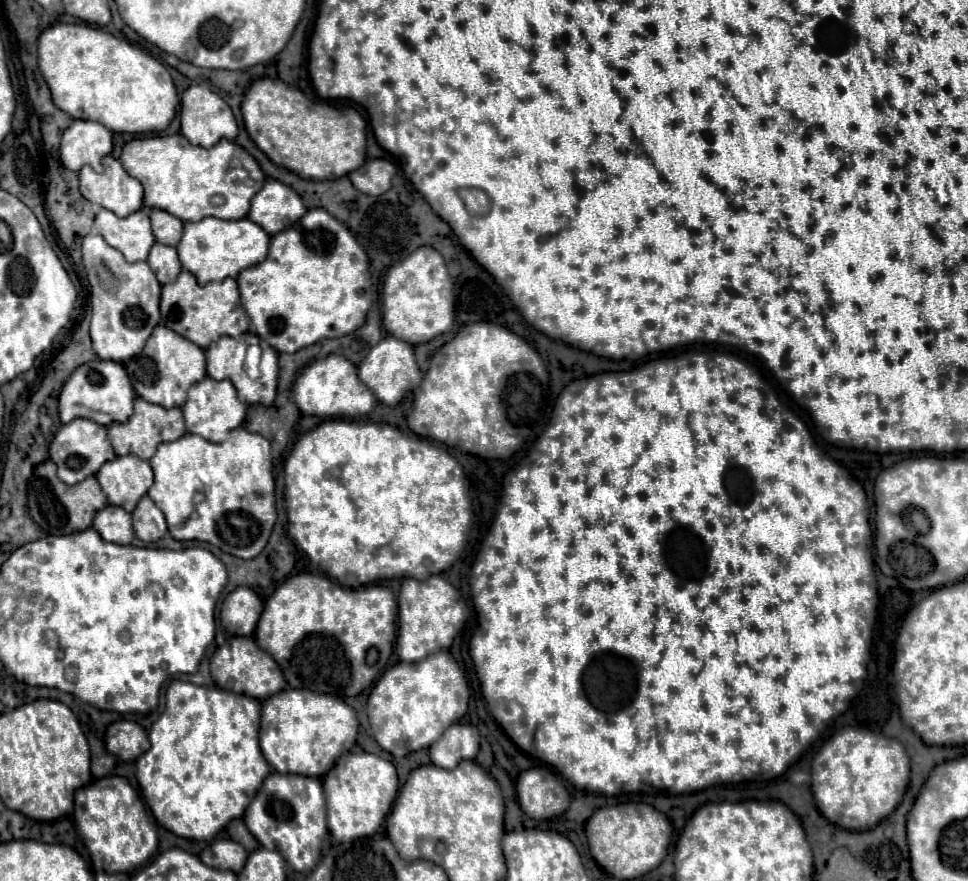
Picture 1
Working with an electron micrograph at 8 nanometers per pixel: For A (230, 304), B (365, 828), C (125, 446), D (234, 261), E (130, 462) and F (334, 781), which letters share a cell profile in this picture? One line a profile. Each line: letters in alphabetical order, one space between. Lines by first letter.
A
B F
C
D
E

